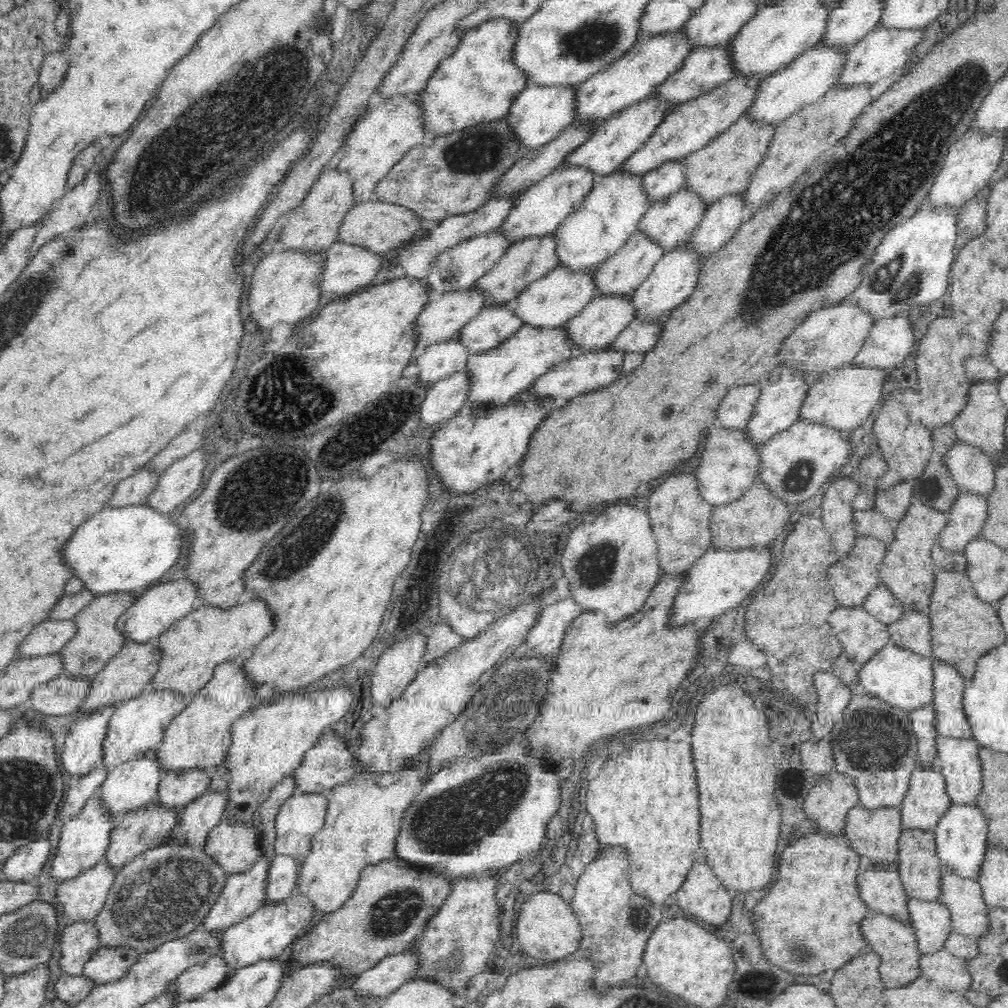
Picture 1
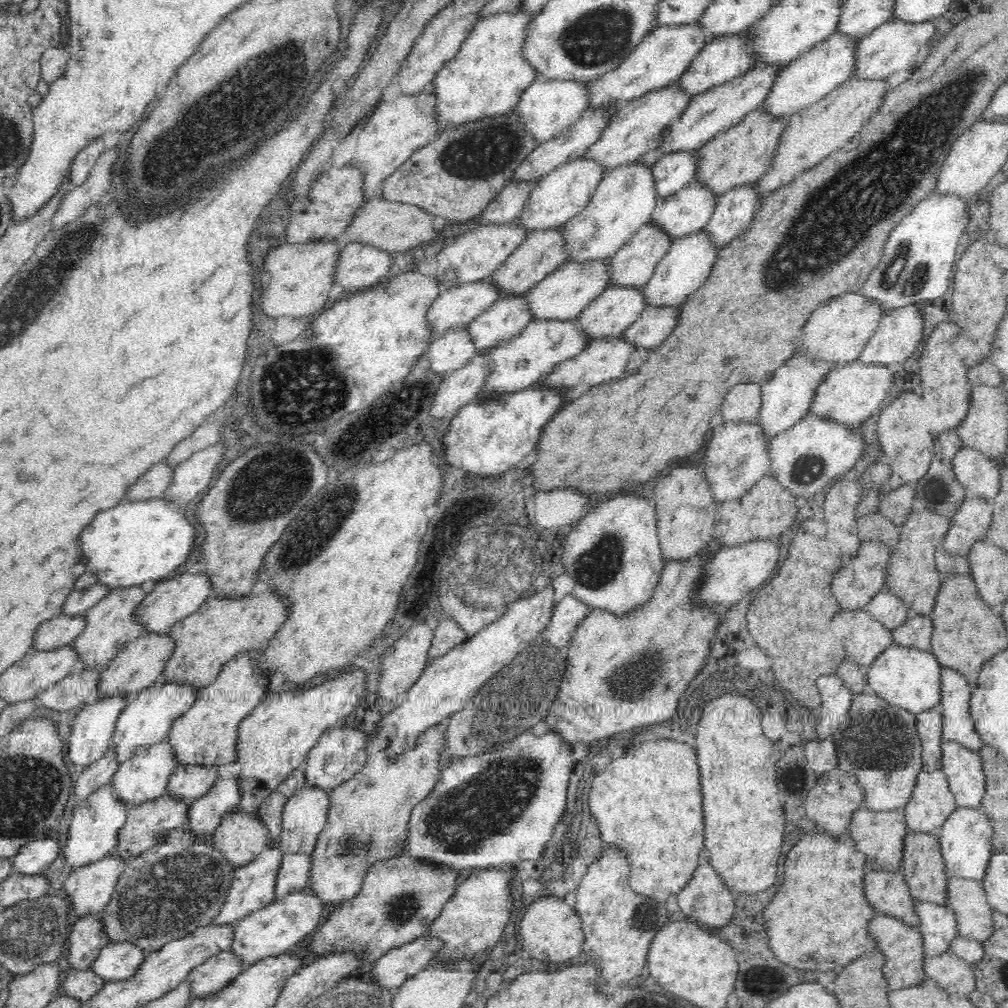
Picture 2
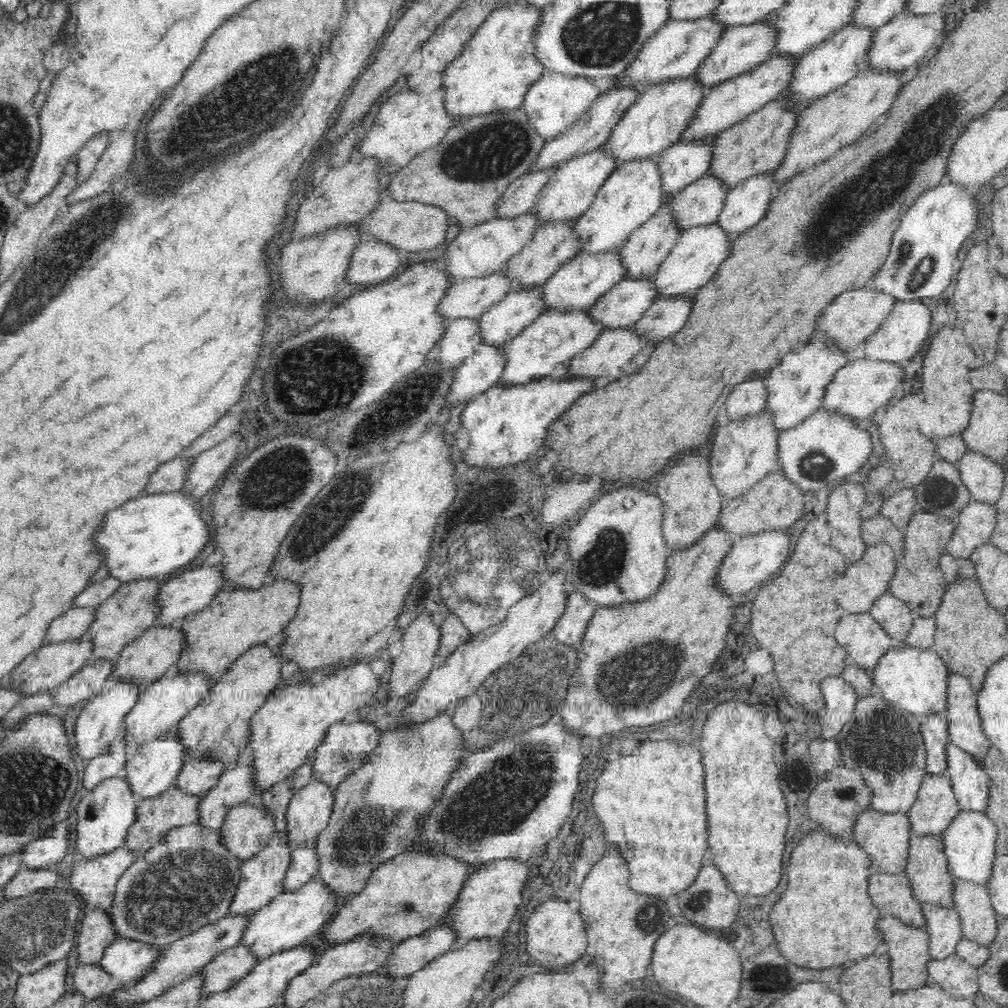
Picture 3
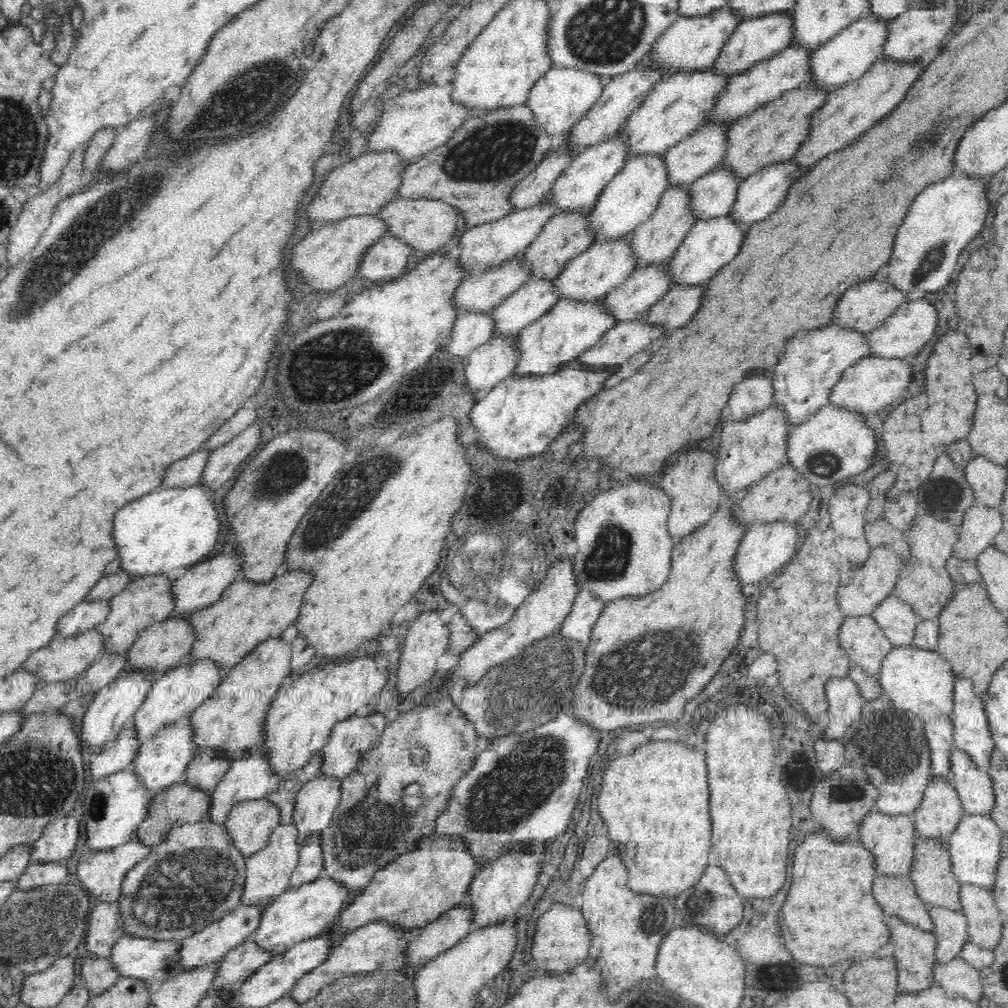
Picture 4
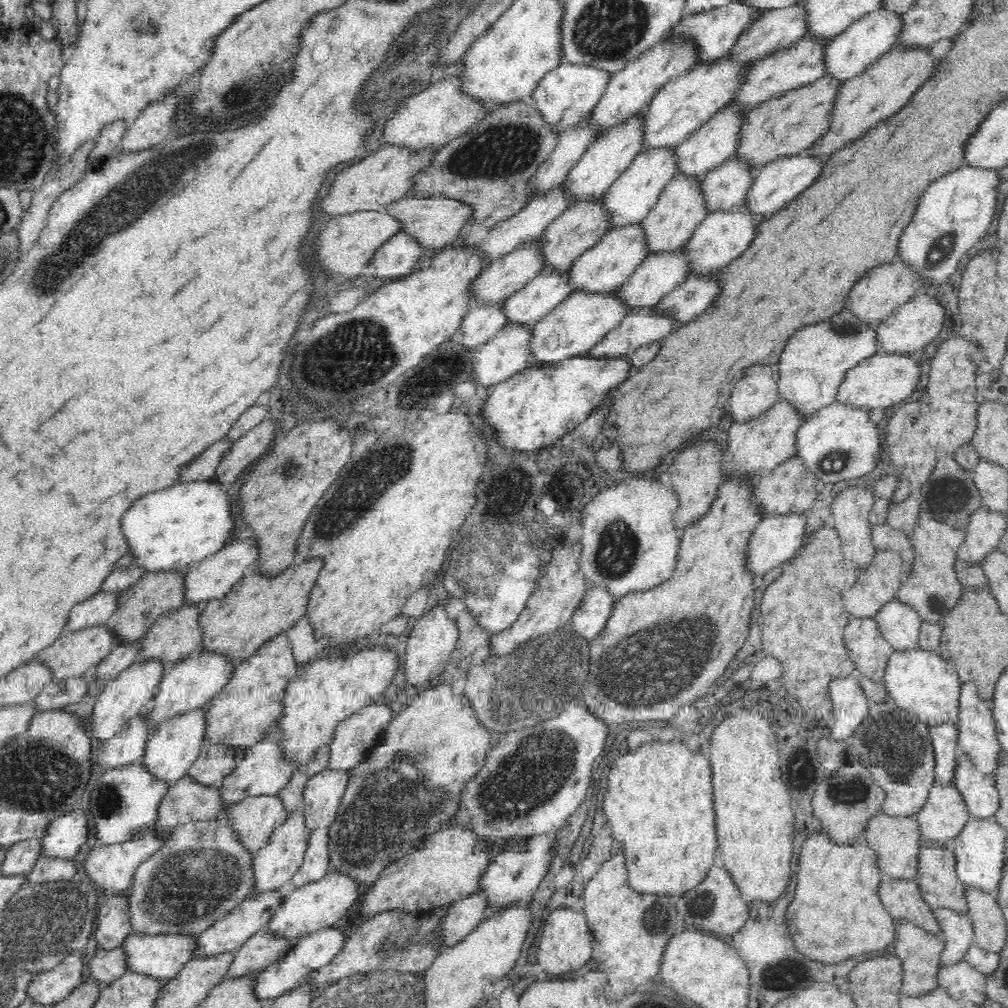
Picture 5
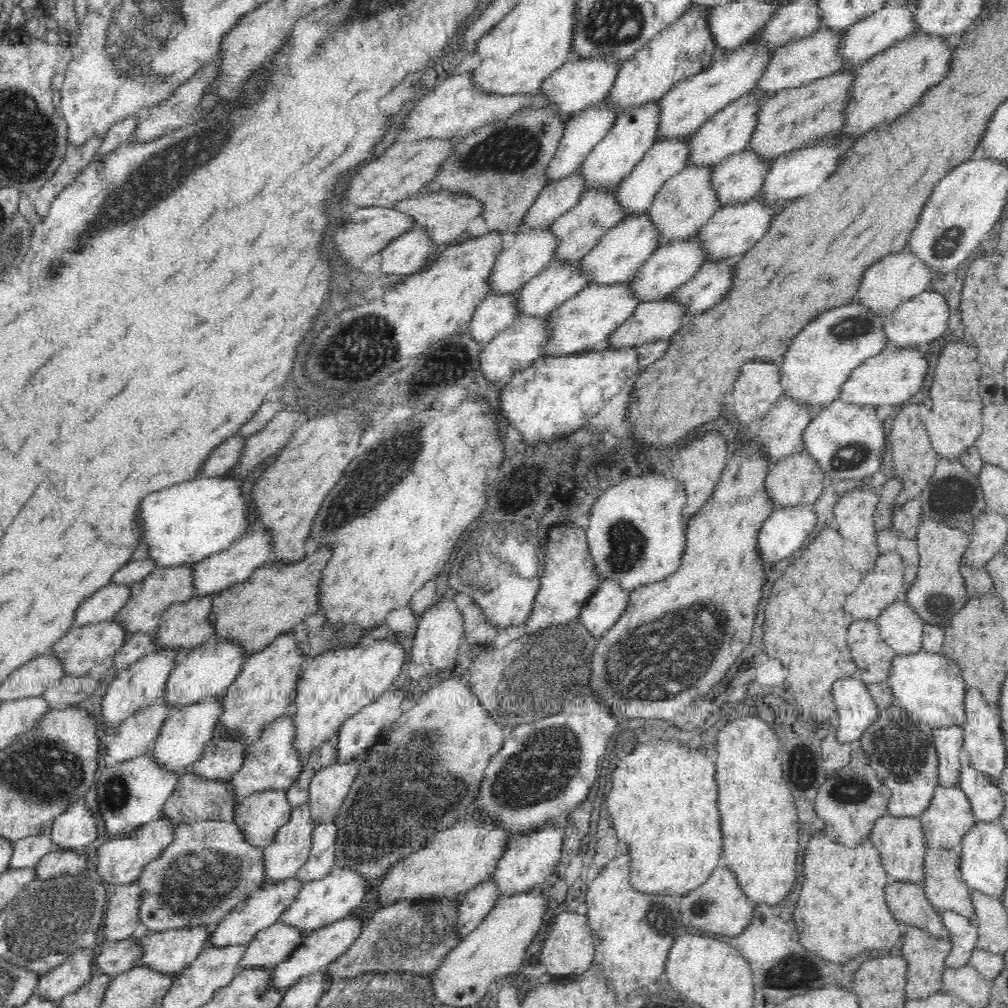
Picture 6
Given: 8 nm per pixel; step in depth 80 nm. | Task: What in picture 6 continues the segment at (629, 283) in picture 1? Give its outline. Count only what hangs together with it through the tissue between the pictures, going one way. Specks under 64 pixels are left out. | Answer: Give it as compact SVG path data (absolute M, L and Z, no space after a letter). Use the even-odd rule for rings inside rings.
M685 166L662 186L647 216L658 235L658 246L670 242L686 241L697 235L705 222L720 208L716 195L709 184L712 167L709 169Z

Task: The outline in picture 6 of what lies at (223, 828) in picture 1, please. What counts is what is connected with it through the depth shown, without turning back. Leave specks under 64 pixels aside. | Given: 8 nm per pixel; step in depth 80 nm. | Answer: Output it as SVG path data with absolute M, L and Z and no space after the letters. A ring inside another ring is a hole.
M284 791L256 792L238 801L232 813L232 822L250 846L263 849L272 842L276 831L288 822L291 810Z

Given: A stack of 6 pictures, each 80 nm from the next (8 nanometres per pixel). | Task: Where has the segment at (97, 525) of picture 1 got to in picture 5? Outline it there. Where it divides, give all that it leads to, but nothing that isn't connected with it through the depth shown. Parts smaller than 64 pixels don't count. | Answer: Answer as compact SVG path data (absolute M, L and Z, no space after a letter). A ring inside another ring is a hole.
M212 480L184 482L136 500L120 516L122 536L132 556L131 564L150 572L189 566L218 552L234 534L228 487Z

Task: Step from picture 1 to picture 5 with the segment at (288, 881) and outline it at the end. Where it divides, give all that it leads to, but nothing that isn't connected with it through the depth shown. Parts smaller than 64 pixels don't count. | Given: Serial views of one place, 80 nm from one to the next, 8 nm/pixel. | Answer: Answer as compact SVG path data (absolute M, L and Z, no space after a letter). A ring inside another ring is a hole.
M318 828L309 832L302 864L291 878L296 887L316 882L328 872L328 831L328 828Z

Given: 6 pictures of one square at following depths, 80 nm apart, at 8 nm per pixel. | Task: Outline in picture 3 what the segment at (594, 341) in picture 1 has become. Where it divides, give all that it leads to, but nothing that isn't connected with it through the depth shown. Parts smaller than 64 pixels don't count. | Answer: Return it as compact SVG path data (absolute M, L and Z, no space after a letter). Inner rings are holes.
M651 278L644 281L618 281L590 306L586 313L602 330L631 327L656 300Z

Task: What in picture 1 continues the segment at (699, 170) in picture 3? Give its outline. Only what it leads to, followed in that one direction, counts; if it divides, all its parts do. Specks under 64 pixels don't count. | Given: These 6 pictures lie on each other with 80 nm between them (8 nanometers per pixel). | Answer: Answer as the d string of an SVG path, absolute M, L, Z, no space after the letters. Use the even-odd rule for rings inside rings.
M667 163L642 177L641 190L644 191L644 197L648 199L648 203L654 205L682 190L682 182L684 182L683 164Z

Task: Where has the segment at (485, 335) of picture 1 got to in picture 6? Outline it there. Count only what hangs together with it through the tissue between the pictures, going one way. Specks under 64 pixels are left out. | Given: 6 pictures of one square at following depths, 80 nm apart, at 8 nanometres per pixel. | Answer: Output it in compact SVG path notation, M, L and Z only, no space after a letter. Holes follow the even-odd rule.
M552 260L544 271L531 278L514 293L517 316L545 318L587 285L578 262L565 264L559 260Z

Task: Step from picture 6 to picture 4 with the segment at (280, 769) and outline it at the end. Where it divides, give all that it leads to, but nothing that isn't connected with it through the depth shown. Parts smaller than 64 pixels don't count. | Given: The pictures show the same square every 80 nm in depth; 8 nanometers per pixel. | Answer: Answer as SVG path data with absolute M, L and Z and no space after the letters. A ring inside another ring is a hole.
M253 748L243 759L230 762L224 778L218 782L214 791L209 795L206 820L212 824L222 825L236 803L264 798L270 791L278 788L280 778L282 776L275 776L269 770L263 748Z

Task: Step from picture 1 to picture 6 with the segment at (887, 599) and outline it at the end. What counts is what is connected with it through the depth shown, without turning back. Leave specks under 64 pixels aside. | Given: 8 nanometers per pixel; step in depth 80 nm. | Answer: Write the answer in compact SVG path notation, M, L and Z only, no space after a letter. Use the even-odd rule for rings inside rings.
M896 600L881 610L878 626L884 641L895 654L922 650L923 619L904 600Z

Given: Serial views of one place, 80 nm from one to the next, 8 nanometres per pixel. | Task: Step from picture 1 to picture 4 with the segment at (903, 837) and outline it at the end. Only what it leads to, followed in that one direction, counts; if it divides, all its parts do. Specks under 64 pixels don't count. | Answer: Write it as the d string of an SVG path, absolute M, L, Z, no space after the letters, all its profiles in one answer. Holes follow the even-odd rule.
M918 834L914 836L913 857L908 876L914 883L918 898L925 905L960 910L961 904L957 896L960 882L952 874L949 852L940 845L939 840L932 837L921 837Z

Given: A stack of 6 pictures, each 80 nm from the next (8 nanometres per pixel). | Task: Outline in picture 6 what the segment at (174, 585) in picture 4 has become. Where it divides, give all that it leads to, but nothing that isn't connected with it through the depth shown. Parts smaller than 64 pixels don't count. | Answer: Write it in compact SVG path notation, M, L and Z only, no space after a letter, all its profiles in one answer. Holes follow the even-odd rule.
M261 529L243 533L240 538L224 550L192 564L191 577L194 596L200 598L204 598L204 596L214 597L230 586L244 582L260 566L268 565L270 554L271 538L269 538L269 532Z

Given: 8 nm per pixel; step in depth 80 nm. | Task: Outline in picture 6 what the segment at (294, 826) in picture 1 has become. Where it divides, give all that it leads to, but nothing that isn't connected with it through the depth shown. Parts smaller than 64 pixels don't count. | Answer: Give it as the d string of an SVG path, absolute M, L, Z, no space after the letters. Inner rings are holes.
M359 762L334 763L321 768L312 777L308 786L307 805L314 827L333 822L357 775Z

